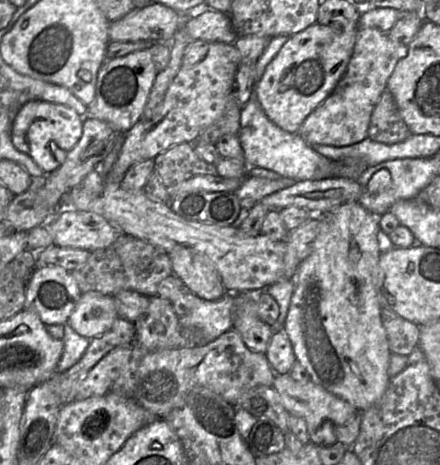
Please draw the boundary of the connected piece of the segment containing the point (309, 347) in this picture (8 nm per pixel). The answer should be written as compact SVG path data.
M359 203L343 204L331 209L318 218L320 219L319 232L315 238L312 251L302 260L293 278L290 279L294 282L294 292L283 324L283 331L290 340L296 360L308 371L310 379L362 412L370 408L382 397L391 379L388 374L391 351L387 334L381 320L382 307L378 301L376 292L377 264L381 254L381 243L378 241L378 232L380 230L379 218L380 216L369 212Z

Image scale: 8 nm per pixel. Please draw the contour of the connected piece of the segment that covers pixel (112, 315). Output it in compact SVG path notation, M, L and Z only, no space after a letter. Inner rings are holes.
M90 291L81 294L67 324L79 335L92 339L109 331L117 317L113 295Z

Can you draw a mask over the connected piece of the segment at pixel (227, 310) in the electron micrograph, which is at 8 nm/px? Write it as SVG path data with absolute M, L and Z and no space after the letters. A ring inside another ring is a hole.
M188 291L191 309L186 316L180 317L181 327L194 327L204 337L204 344L218 338L233 326L233 312L236 294L226 292L217 300L207 301Z

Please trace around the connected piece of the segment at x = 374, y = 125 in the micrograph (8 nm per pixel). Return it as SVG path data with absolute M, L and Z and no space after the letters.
M385 89L371 114L368 138L379 143L395 144L411 135L391 92Z

